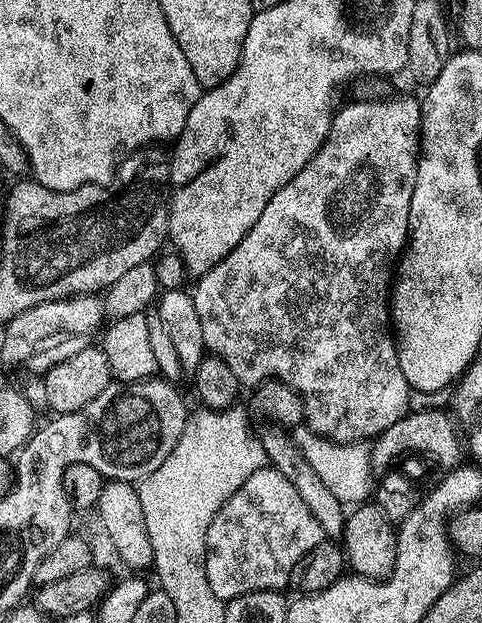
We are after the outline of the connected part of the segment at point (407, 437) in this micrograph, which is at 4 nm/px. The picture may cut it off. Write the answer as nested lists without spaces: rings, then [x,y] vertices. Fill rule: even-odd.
[[[420,409],[409,411],[394,427],[386,427],[379,437],[375,438],[370,445],[370,458],[372,468],[376,471],[388,471],[403,453],[421,453],[428,461],[433,461],[440,468],[441,474],[451,473],[459,469],[462,464],[462,437],[454,424],[453,418],[447,412],[440,409]]]

